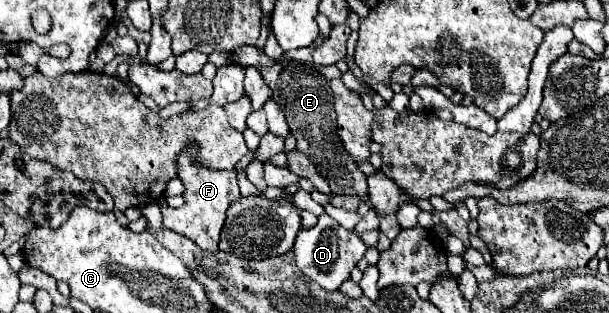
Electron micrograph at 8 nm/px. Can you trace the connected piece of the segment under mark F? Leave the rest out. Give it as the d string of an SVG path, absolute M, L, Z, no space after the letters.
M192 148L180 154L180 172L178 178L184 182L184 198L186 204L182 208L168 208L162 212L164 216L164 228L170 228L192 242L196 242L202 250L208 252L218 252L218 240L220 240L220 230L226 220L226 210L232 202L240 200L238 192L238 180L234 170L210 170L210 168L200 168L192 164Z

